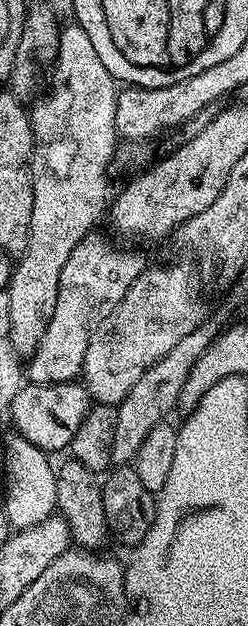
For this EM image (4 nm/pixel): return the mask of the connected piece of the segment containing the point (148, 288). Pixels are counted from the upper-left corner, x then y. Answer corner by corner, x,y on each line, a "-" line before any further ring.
190,263
149,265
130,284
116,311
92,335
86,348
82,384
88,390
89,399
101,406
119,404
143,374
166,356
178,340
202,325
209,314

